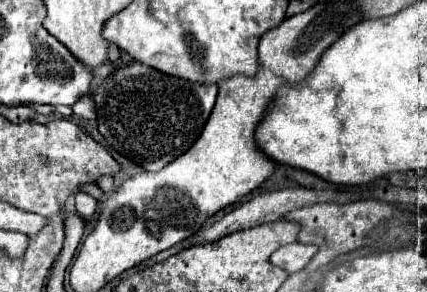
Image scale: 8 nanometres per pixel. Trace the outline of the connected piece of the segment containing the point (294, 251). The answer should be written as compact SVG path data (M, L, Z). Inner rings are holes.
M293 242L293 244L287 244L279 250L275 250L271 254L271 262L283 270L287 270L289 274L293 272L299 272L303 270L309 260L315 256L317 252L317 246L307 246L307 244L299 244L299 242Z

